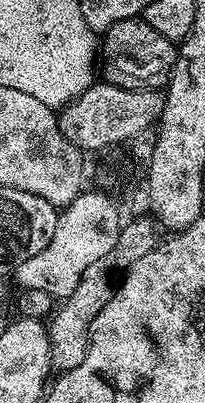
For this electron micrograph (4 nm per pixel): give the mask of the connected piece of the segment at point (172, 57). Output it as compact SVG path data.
M130 17L107 29L101 39L99 65L102 80L126 89L162 88L178 57L178 46L158 34L142 17Z

